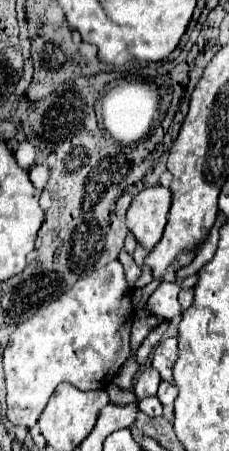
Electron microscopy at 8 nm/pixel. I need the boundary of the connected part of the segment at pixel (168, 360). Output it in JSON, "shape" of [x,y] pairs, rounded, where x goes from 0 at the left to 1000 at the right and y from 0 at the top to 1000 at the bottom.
{"shape":[[[725,749],[707,754],[664,789],[664,816],[681,816],[707,834],[707,843],[751,847],[751,812],[777,794],[777,758],[769,749]]]}

